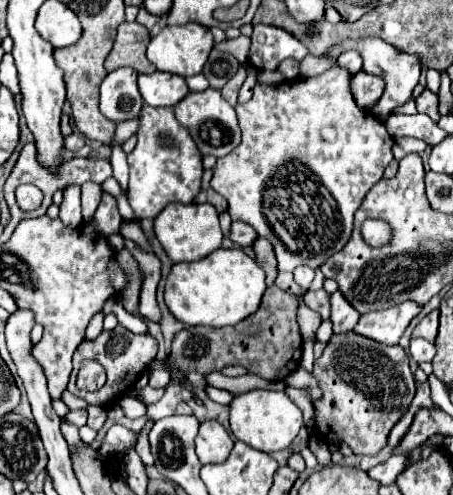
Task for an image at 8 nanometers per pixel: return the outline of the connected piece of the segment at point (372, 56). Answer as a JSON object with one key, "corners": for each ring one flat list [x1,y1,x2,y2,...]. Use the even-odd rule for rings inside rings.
{"corners":[[367,37,367,39,361,39,361,41,351,41,349,39,349,41,333,47,327,57,329,59,337,59,337,55,341,55,347,49,357,49,363,55,363,67,365,67,365,71,371,73,371,75,377,75,377,77,381,77,385,81,385,93,381,95,381,99,377,101,377,105,371,109,371,113,379,121,385,121,395,107,407,103,413,97,413,89,419,83,419,73,421,73,421,63,419,63,417,55,409,55,409,53,403,53,403,51,399,53,393,45,389,45,389,43,381,41,381,39,375,39,375,37]]}

